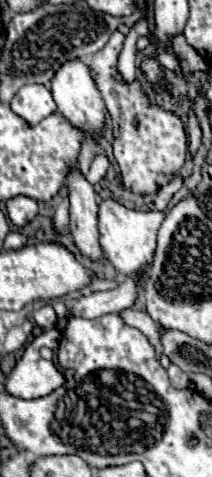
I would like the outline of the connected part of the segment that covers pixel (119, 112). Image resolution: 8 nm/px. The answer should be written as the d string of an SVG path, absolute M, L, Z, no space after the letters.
M115 31L109 43L93 55L89 69L95 77L95 85L103 95L107 111L113 121L113 155L121 169L123 185L131 193L139 195L155 195L159 191L157 177L161 175L177 175L187 159L187 133L183 119L161 105L151 103L149 95L135 79L131 83L123 83L117 77L117 57L121 53L125 35Z

